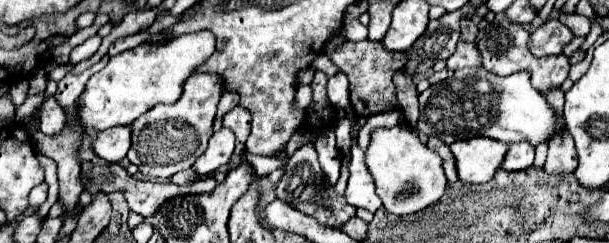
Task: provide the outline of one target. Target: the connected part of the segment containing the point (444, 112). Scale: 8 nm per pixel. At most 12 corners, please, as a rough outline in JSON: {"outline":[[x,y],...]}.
{"outline":[[480,68],[420,92],[444,144],[552,138],[562,120],[528,72]]}

